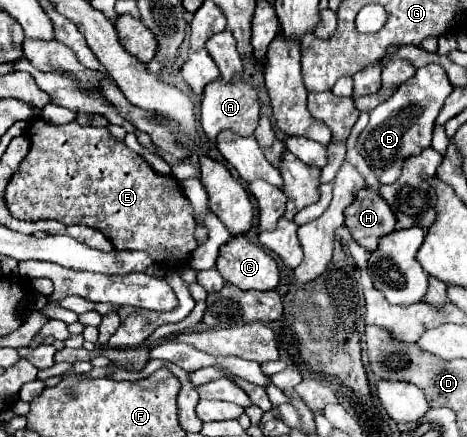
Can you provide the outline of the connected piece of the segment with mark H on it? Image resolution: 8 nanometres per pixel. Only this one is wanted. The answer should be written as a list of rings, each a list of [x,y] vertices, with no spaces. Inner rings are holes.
[[[361,189],[345,209],[345,227],[361,247],[375,251],[379,239],[395,231],[395,215],[391,215],[391,209],[377,191]]]

